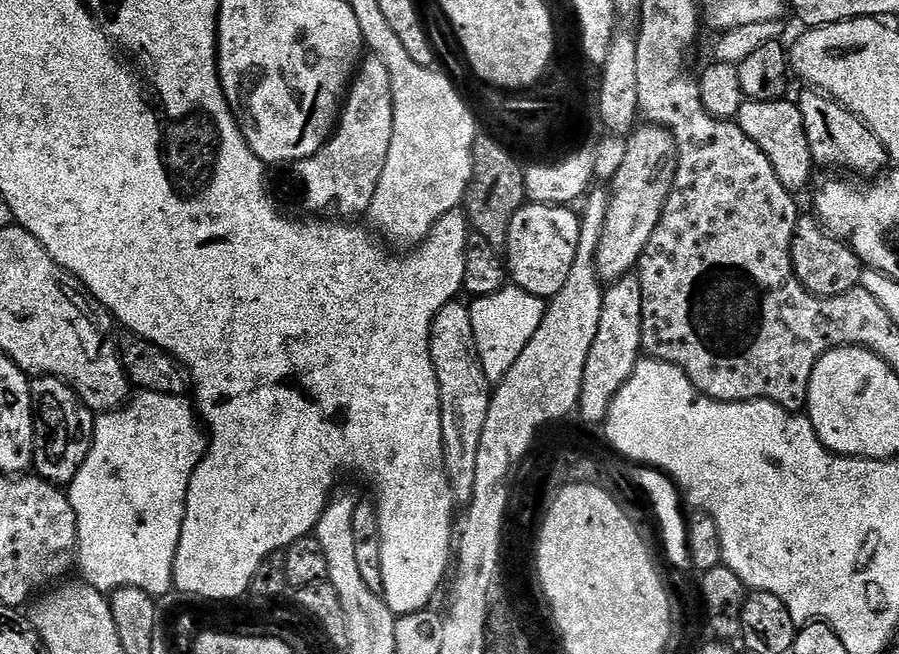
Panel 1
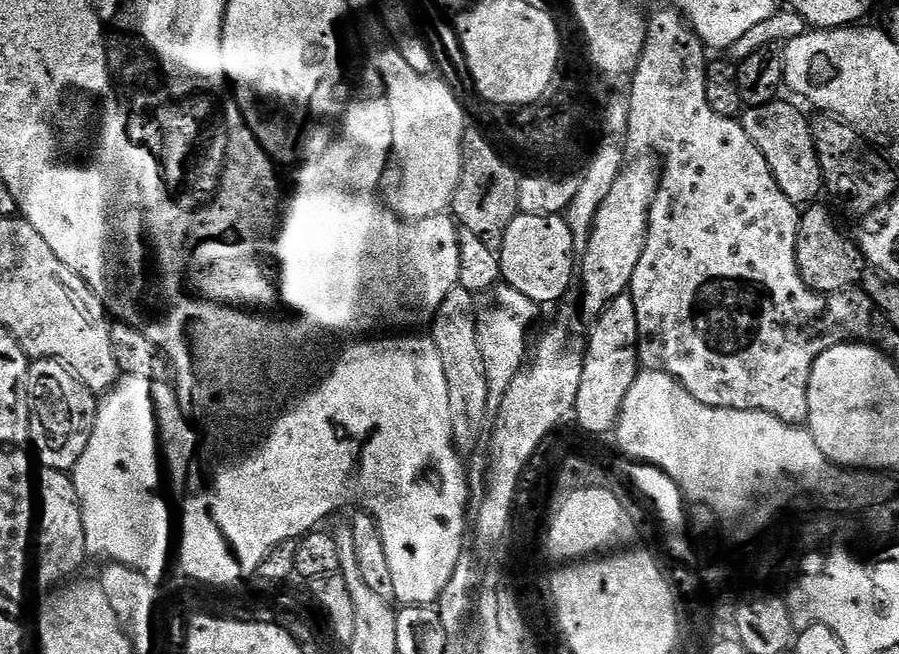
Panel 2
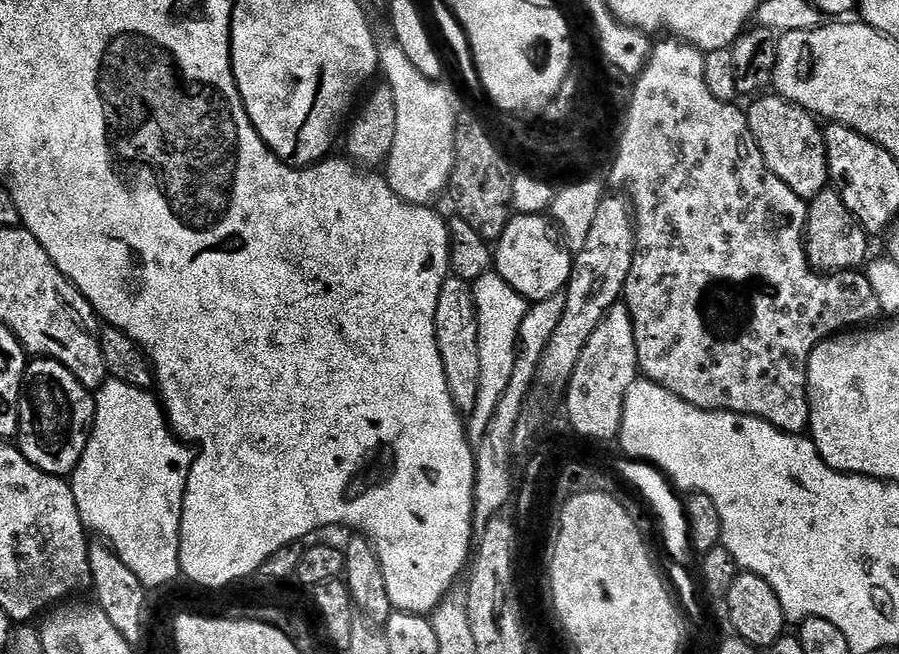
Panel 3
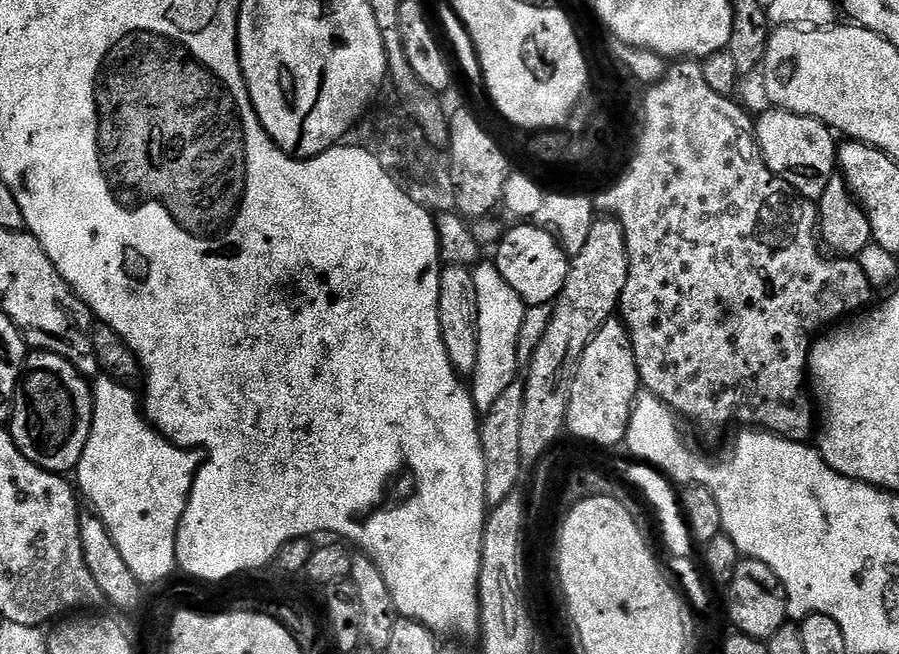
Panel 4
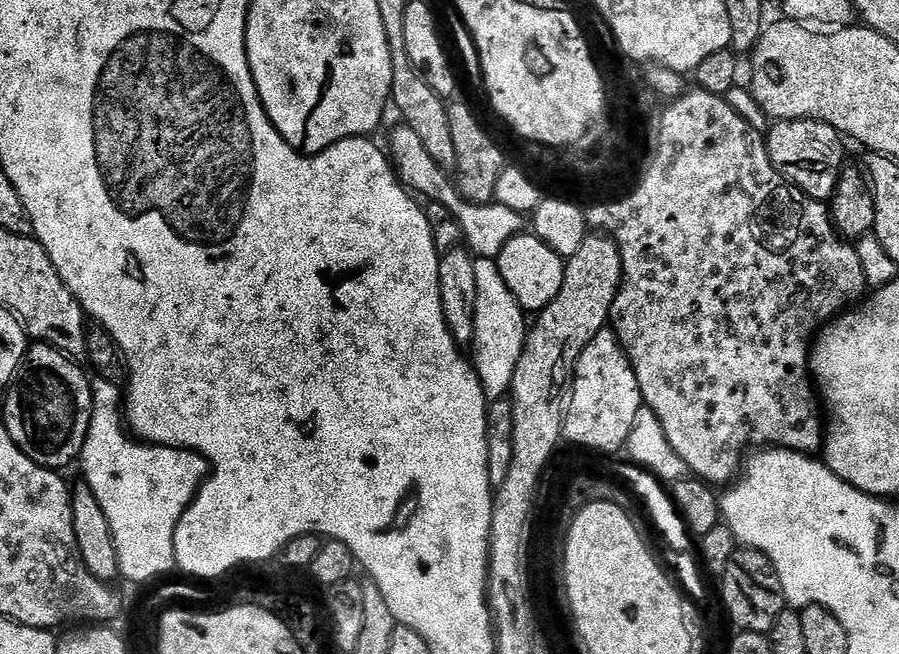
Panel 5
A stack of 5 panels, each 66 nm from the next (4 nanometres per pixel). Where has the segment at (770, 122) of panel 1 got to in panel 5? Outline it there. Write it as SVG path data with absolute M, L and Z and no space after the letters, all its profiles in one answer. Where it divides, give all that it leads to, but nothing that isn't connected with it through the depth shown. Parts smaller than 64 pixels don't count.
M778 120L769 127L766 133L768 157L777 170L785 176L791 184L798 186L810 198L828 202L839 184L840 172L846 165L844 158L844 144L840 131L834 126L823 124L821 120Z

